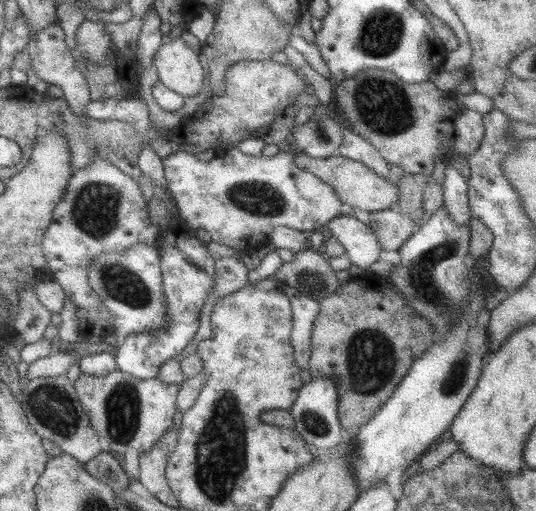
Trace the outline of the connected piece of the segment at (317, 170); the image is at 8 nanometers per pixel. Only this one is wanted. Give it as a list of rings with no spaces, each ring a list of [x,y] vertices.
[[[297,152],[293,163],[327,183],[335,191],[337,199],[352,208],[357,207],[370,213],[396,207],[397,184],[394,179],[387,180],[373,173],[371,169],[357,160],[345,158],[341,154],[329,156],[329,158],[311,158],[307,154]]]

